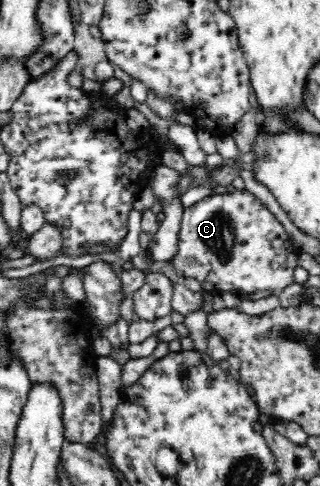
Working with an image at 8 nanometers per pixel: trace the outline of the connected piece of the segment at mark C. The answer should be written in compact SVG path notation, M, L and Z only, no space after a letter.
M234 190L214 193L203 197L183 211L178 232L179 244L172 265L178 276L196 278L202 283L202 291L219 294L222 291L255 292L271 289L275 294L294 284L293 273L296 269L296 257L299 249L292 246L288 233L280 221L249 190Z

